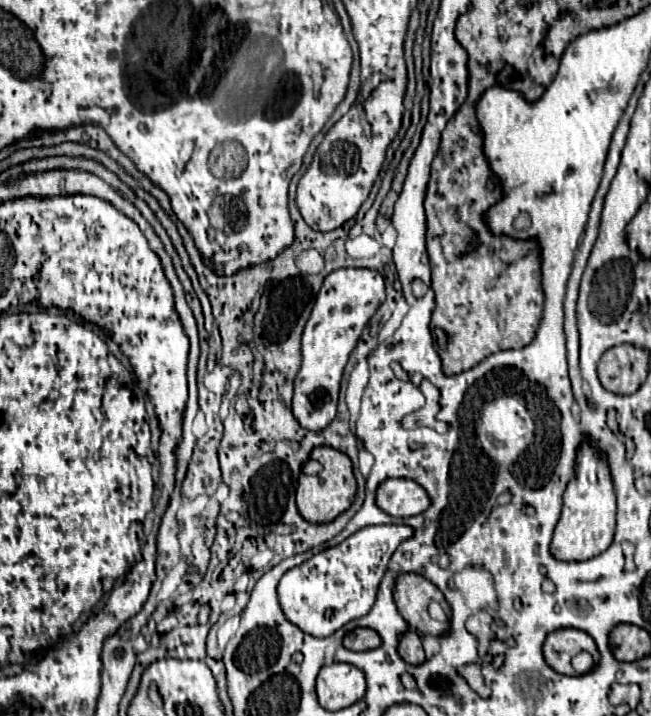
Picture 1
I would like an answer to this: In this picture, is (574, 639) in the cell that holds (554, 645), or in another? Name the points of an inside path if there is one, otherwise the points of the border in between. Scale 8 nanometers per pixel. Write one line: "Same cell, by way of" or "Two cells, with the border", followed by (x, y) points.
Same cell, by way of (564, 636)

